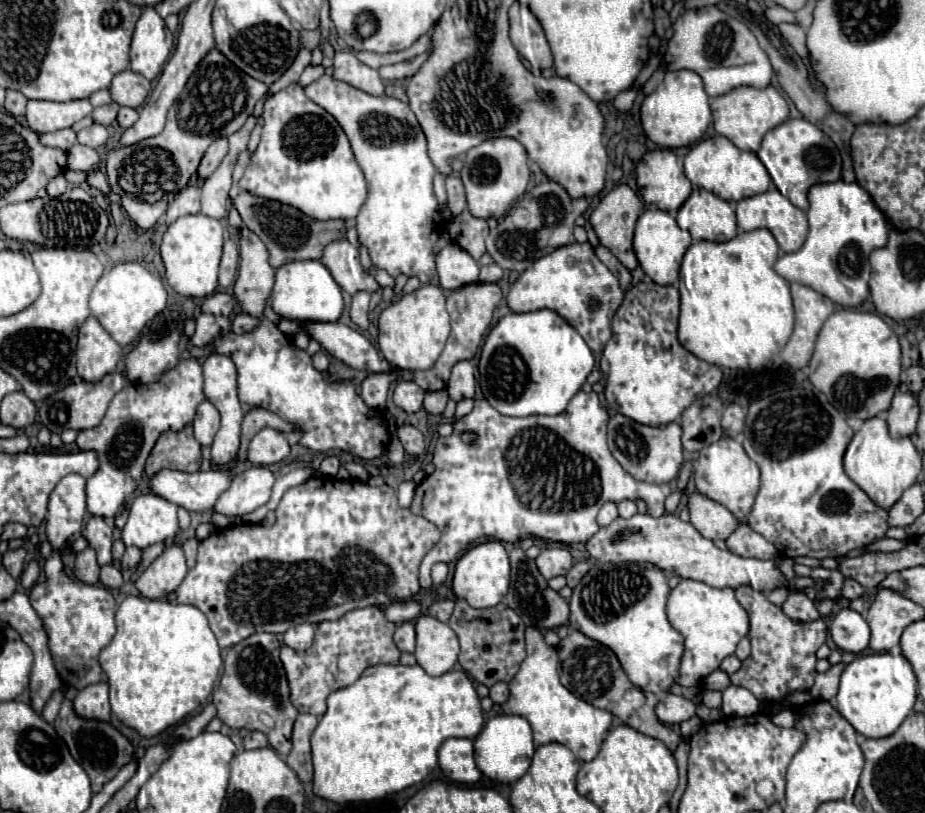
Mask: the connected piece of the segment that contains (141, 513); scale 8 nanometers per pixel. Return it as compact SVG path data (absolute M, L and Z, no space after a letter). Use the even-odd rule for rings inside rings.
M139 494L129 508L121 540L125 546L137 546L143 550L149 544L173 540L179 530L175 504L155 494Z

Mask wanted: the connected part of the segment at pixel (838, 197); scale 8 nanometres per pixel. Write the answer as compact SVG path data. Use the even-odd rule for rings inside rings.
M843 180L835 182L835 184L815 184L815 188L811 188L809 192L809 234L805 244L793 252L793 254L783 254L777 264L775 264L775 272L779 276L783 276L787 282L799 282L805 286L811 286L815 292L827 296L829 300L833 300L835 304L841 306L861 306L865 302L865 298L869 296L869 254L875 248L881 248L887 244L887 234L889 228L885 224L885 218L881 214L881 210L875 206L875 202L867 196L867 192L863 192L863 188L859 188L859 184L847 184Z

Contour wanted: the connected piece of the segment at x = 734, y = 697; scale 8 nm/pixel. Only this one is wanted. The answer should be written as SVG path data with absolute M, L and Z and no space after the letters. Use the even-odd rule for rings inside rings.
M729 686L723 692L723 714L725 716L751 716L755 712L759 712L761 702L747 690L741 686Z

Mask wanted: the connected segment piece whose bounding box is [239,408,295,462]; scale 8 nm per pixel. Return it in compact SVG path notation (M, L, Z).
M253 408L245 414L245 420L243 420L243 432L241 432L241 450L239 450L239 462L245 460L245 454L247 454L247 444L249 440L265 426L271 426L271 428L277 428L281 432L289 432L289 430L295 430L293 424L281 420L279 416L275 416L273 412L267 412L263 408Z

